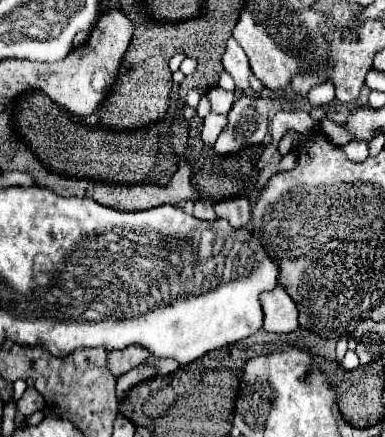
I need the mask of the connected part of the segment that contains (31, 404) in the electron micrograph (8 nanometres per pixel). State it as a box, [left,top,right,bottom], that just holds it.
[16,388,44,416]

